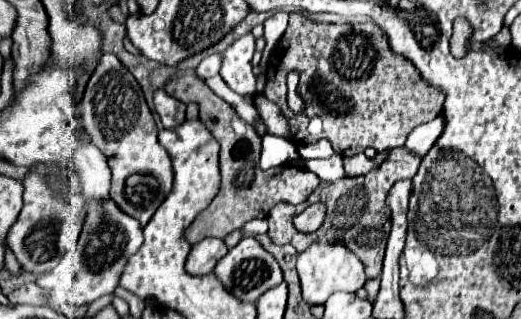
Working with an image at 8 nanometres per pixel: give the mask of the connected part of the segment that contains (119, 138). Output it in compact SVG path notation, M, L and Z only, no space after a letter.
M103 53L97 69L93 71L83 93L81 111L83 125L93 139L93 145L97 145L107 157L113 175L111 199L123 213L135 217L141 227L145 227L171 191L173 169L167 151L157 141L155 119L137 79L113 53Z

